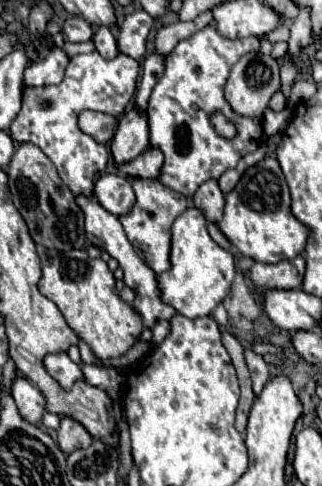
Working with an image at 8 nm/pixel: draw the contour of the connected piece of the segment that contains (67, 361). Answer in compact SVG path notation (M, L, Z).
M51 354L51 356L45 356L45 362L43 364L49 370L49 374L53 378L57 378L57 382L65 390L69 390L73 386L73 382L83 376L81 374L81 368L75 362L71 362L71 358L67 354Z

